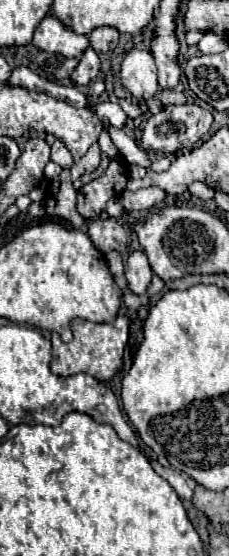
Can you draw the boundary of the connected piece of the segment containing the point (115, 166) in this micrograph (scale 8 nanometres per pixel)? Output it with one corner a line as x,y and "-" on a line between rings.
111,161
107,171
97,177
95,181
83,185
77,193
77,211
89,221
97,219
105,207
105,203
111,197
119,195
119,189
123,189
127,183
125,167
121,161

